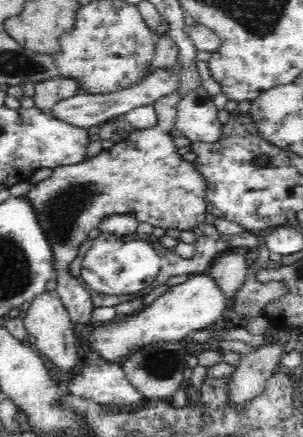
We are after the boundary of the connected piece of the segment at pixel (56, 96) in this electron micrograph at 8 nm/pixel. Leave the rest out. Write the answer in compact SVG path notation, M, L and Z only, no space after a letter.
M54 76L54 78L35 83L34 107L51 115L55 104L80 92L80 79Z

